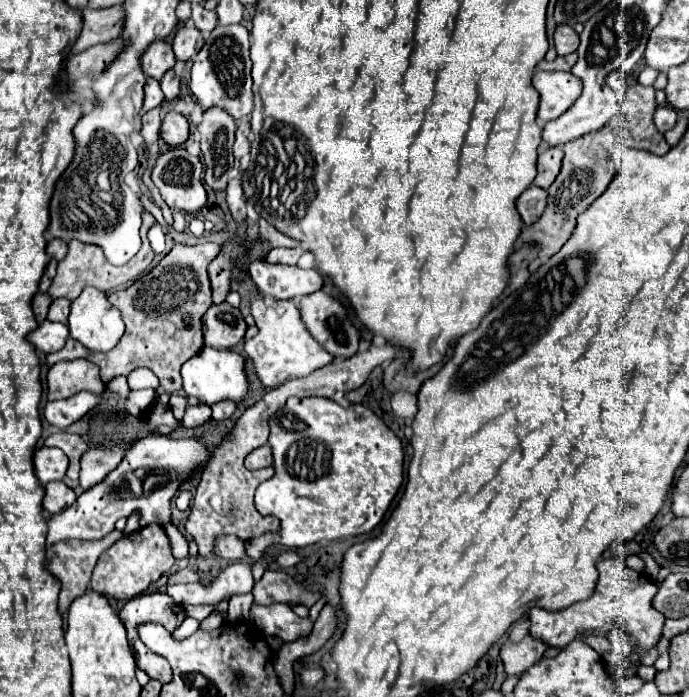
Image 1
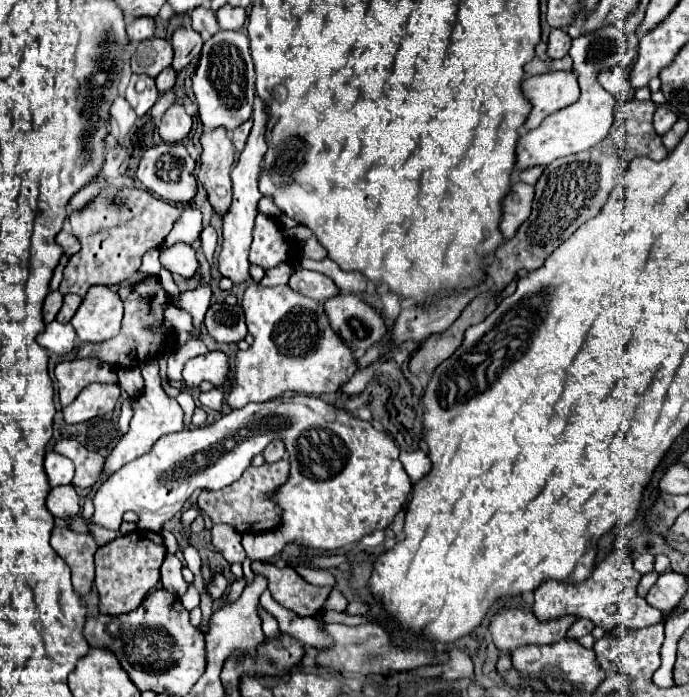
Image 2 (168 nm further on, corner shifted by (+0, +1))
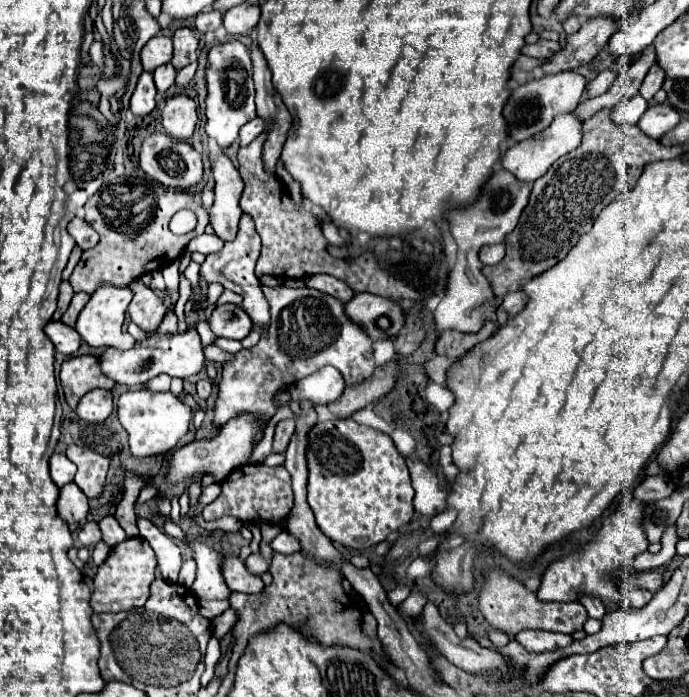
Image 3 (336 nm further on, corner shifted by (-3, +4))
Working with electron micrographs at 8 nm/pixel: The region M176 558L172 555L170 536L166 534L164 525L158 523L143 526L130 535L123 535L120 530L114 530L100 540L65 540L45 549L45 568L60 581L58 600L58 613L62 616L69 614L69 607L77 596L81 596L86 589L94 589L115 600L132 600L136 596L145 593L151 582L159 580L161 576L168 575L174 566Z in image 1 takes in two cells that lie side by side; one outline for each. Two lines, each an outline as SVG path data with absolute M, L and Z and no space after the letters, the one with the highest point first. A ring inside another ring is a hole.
M155 523L143 526L133 534L122 535L100 554L91 574L89 587L117 601L132 600L145 593L151 582L168 575L176 560L172 555L170 536L166 534L164 525Z
M115 529L100 540L65 540L45 549L46 571L50 572L50 575L54 576L54 578L57 578L61 585L57 605L60 615L66 616L66 614L69 614L69 607L72 605L72 601L90 588L91 574L100 554L106 548L109 548L109 545L113 544L115 540L119 540L122 535L123 532Z

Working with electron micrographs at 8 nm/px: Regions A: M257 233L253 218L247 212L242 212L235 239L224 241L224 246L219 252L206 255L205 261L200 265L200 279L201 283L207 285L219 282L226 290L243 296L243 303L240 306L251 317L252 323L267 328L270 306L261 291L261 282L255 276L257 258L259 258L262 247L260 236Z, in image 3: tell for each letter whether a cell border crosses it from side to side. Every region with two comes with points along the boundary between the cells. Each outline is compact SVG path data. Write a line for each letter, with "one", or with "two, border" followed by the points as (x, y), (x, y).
A: one

